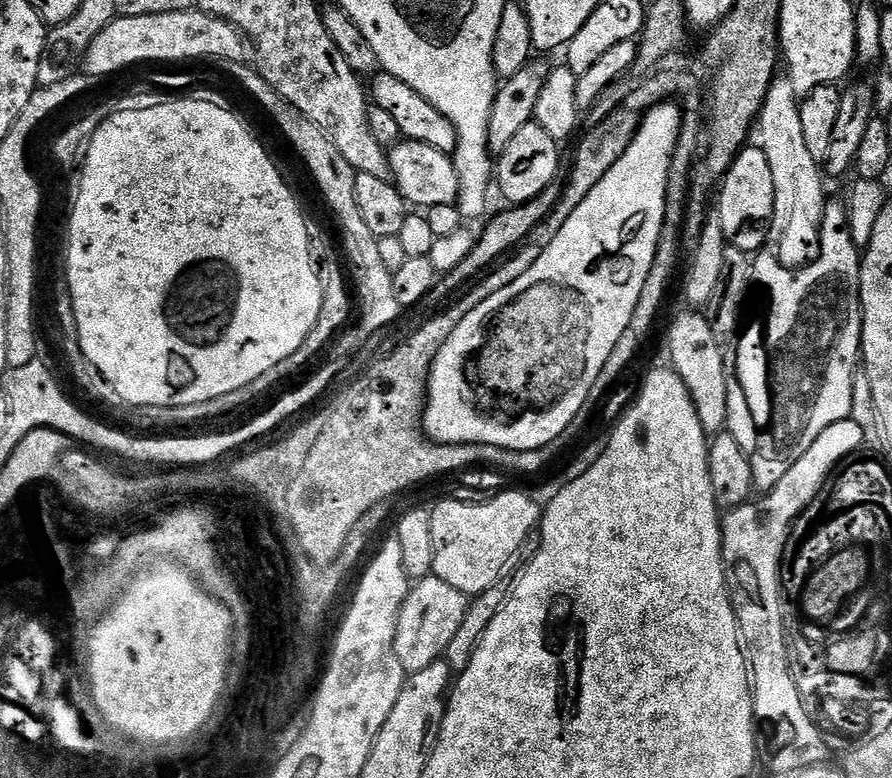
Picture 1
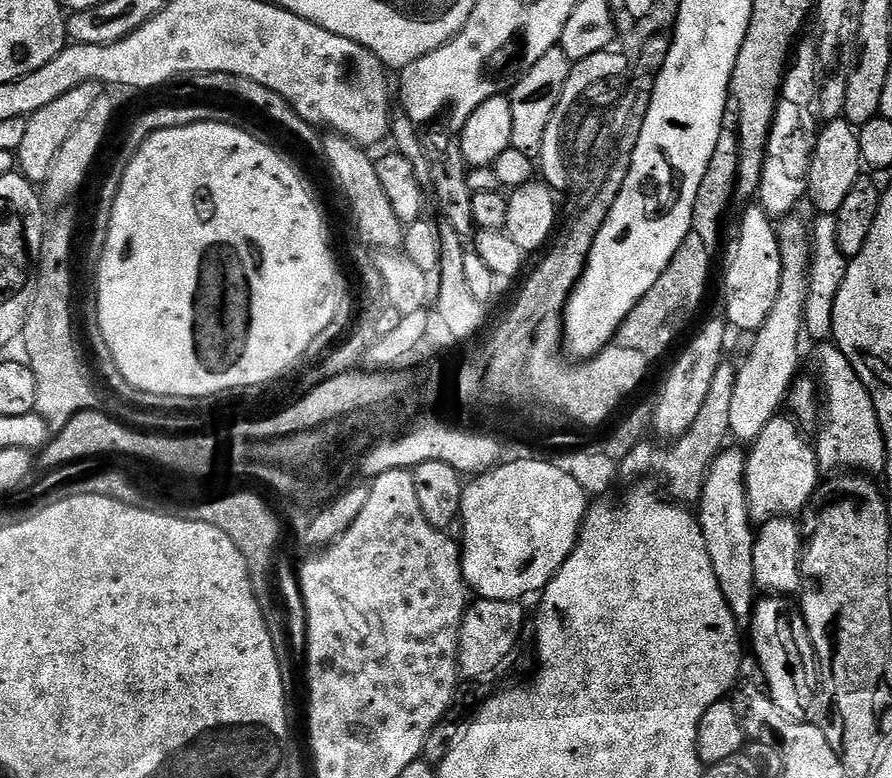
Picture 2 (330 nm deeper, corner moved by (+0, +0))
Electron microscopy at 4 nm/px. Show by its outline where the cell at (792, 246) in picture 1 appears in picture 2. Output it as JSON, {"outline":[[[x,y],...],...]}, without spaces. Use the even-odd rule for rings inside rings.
{"outline":[[[785,218],[779,221],[778,235],[780,237],[780,253],[782,254],[782,282],[778,286],[778,298],[766,318],[766,322],[754,334],[756,340],[744,365],[739,365],[736,381],[734,382],[734,398],[730,401],[730,433],[740,440],[753,442],[766,429],[766,424],[774,419],[785,407],[788,393],[792,391],[792,381],[797,379],[800,368],[800,338],[804,332],[804,307],[806,306],[809,264],[812,260],[812,246],[810,243],[810,228],[807,223]]]}

